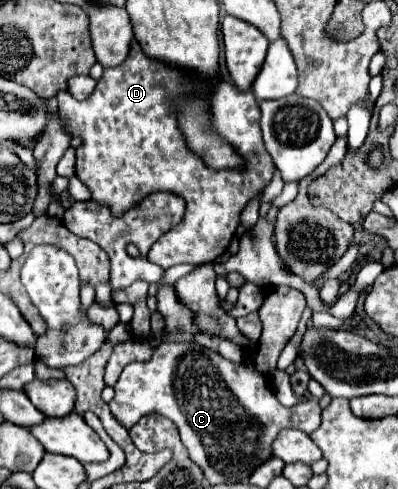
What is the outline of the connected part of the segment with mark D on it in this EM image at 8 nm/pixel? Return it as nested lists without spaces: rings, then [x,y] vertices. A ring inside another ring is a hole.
[[[134,43],[128,61],[124,61],[118,67],[104,69],[102,79],[98,81],[94,93],[88,99],[76,101],[72,95],[62,95],[62,93],[58,95],[58,109],[64,123],[68,125],[68,133],[84,141],[84,145],[76,149],[76,177],[92,191],[94,201],[110,205],[116,213],[120,213],[126,207],[132,207],[134,203],[150,195],[152,191],[172,191],[172,193],[180,193],[186,199],[184,219],[166,235],[162,235],[148,252],[148,260],[164,269],[178,263],[204,265],[214,261],[218,255],[222,255],[228,249],[236,233],[236,227],[240,225],[242,209],[250,199],[258,197],[264,191],[264,187],[272,181],[276,171],[272,157],[268,157],[268,151],[264,149],[264,143],[262,143],[260,107],[256,103],[254,93],[252,91],[242,93],[226,81],[220,81],[208,93],[212,125],[222,139],[226,139],[230,145],[236,147],[236,151],[246,159],[246,165],[240,173],[236,169],[210,171],[196,155],[192,155],[186,147],[186,141],[176,121],[176,99],[184,95],[188,89],[190,89],[190,83],[180,69],[168,67],[164,63],[158,63],[146,57],[140,45]]]

